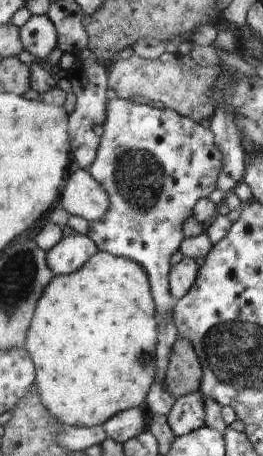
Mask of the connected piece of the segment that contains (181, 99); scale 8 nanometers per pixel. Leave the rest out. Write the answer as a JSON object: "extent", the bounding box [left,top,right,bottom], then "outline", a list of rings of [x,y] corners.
{"extent":[108,53,220,122],"outline":[[[163,53],[157,60],[149,60],[132,54],[129,59],[114,59],[108,66],[108,86],[119,98],[131,98],[142,95],[154,103],[163,103],[166,108],[176,110],[184,117],[195,122],[210,119],[214,109],[209,95],[212,85],[220,73],[220,66],[202,67],[188,55]]]}

